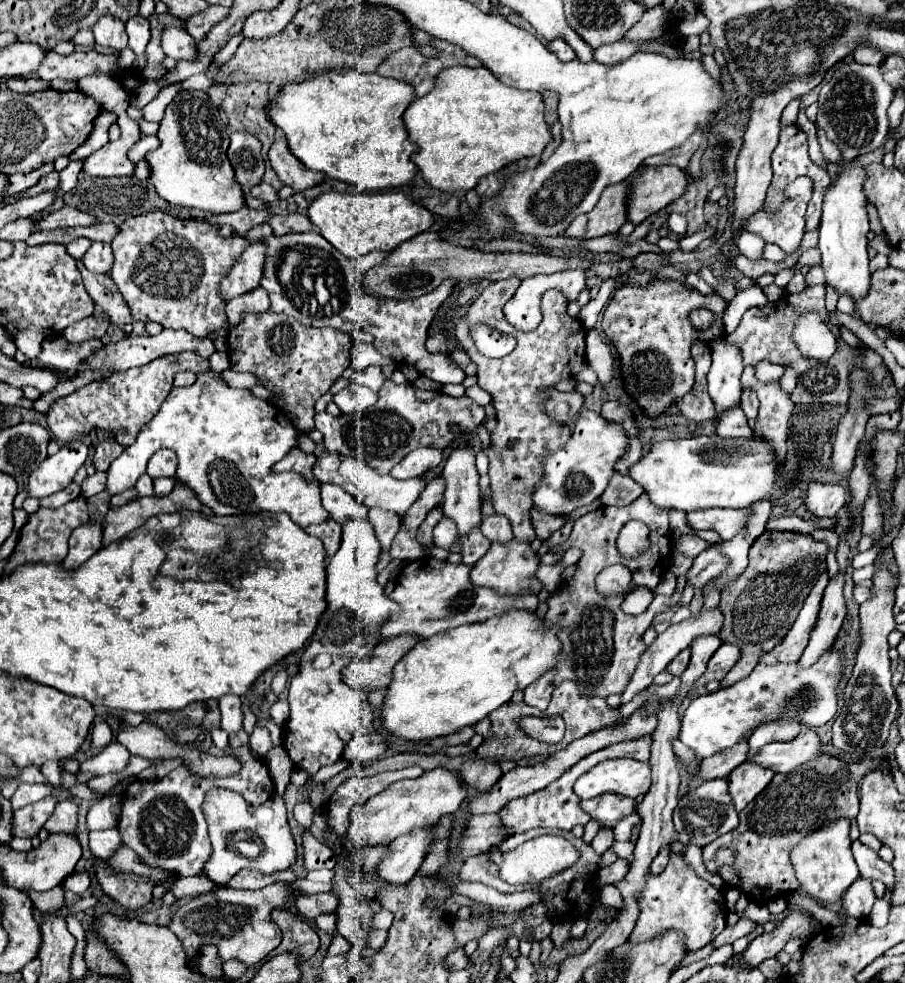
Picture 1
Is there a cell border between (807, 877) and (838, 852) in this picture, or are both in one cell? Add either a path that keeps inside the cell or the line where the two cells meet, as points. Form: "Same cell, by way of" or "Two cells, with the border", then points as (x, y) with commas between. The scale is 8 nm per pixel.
Same cell, by way of (821, 861)

